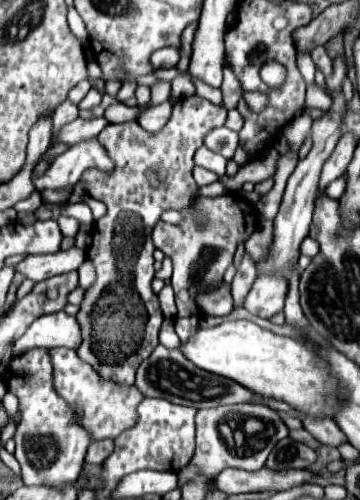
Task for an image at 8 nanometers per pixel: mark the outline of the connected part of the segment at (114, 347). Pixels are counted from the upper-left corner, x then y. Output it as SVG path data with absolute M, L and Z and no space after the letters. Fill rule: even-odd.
M191 96L191 98L181 98L177 106L173 106L173 114L169 122L157 134L145 132L137 122L107 124L99 134L99 142L107 148L109 156L117 162L117 170L113 174L87 170L79 180L85 186L89 196L93 196L95 200L101 200L107 206L107 214L101 220L97 220L93 226L93 242L87 248L87 258L93 262L97 278L93 286L85 290L85 296L79 304L79 312L75 318L83 334L83 342L77 348L77 354L83 362L93 366L93 370L103 380L111 380L123 386L133 386L137 366L145 358L149 358L149 354L159 344L163 314L157 306L157 294L151 288L151 282L155 276L155 270L153 270L155 246L151 242L151 230L159 222L165 210L169 208L183 210L185 206L189 206L189 202L193 202L197 192L197 184L193 180L193 154L203 144L203 136L209 130L223 126L225 118L227 118L225 108L211 104L201 96Z

